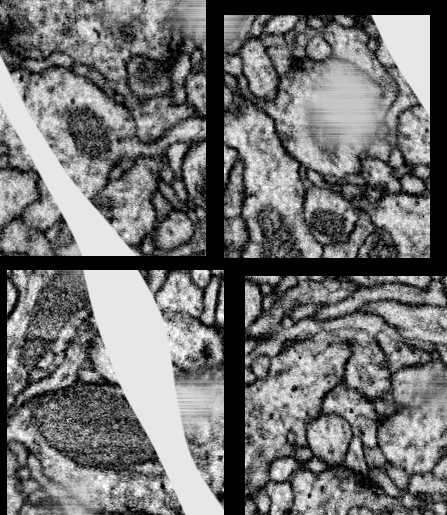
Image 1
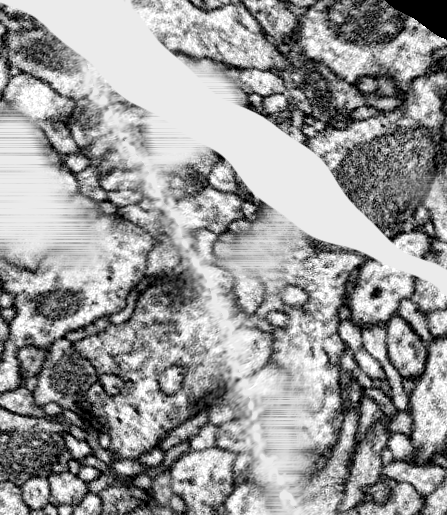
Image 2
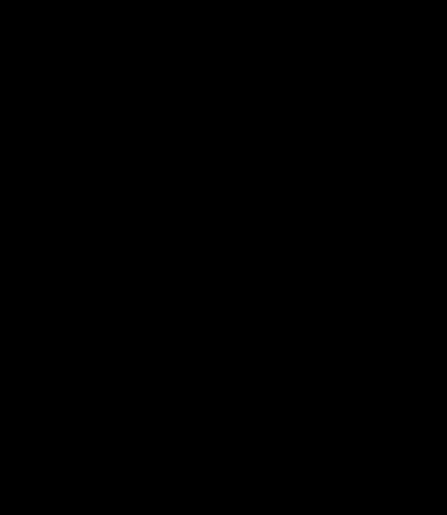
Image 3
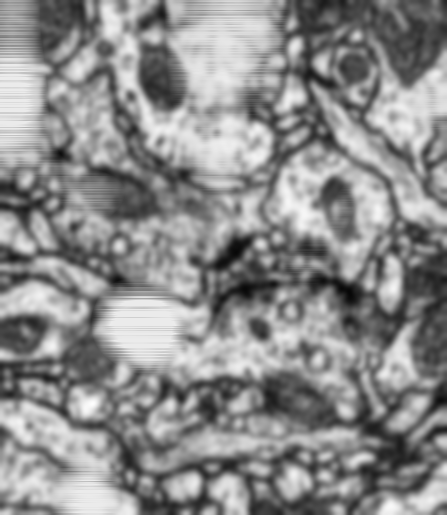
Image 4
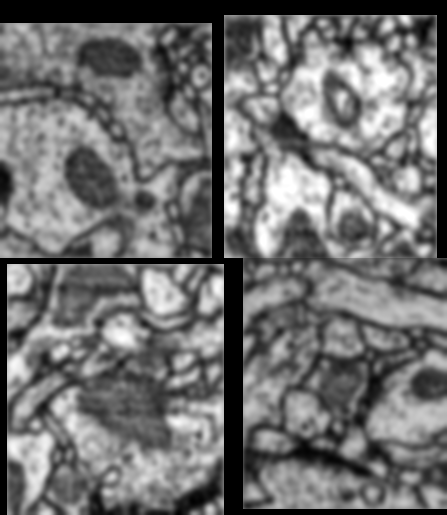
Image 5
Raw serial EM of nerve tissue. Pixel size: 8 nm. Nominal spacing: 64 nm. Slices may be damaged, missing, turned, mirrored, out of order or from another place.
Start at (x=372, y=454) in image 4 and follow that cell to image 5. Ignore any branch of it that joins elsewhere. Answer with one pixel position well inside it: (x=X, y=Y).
(x=61, y=352)

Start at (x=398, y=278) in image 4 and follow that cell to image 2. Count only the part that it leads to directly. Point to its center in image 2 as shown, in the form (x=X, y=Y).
(x=262, y=83)

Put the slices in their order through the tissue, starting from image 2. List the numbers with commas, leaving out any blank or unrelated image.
2, 1, 5, 4

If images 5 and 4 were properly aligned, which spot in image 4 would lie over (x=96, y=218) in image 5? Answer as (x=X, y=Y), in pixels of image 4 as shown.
(x=164, y=42)

